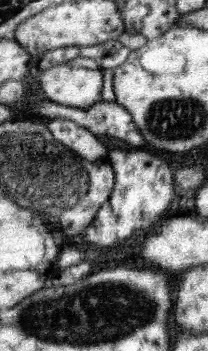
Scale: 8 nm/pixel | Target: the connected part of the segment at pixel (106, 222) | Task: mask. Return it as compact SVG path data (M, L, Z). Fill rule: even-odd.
M112 150L110 161L116 168L115 187L110 199L99 209L98 215L82 236L85 242L96 243L100 247L116 247L129 237L134 237L136 231L146 234L146 229L152 230L152 223L160 221L174 199L172 177L175 175L172 175L168 163L164 163L155 154L134 151L130 155L128 151Z

